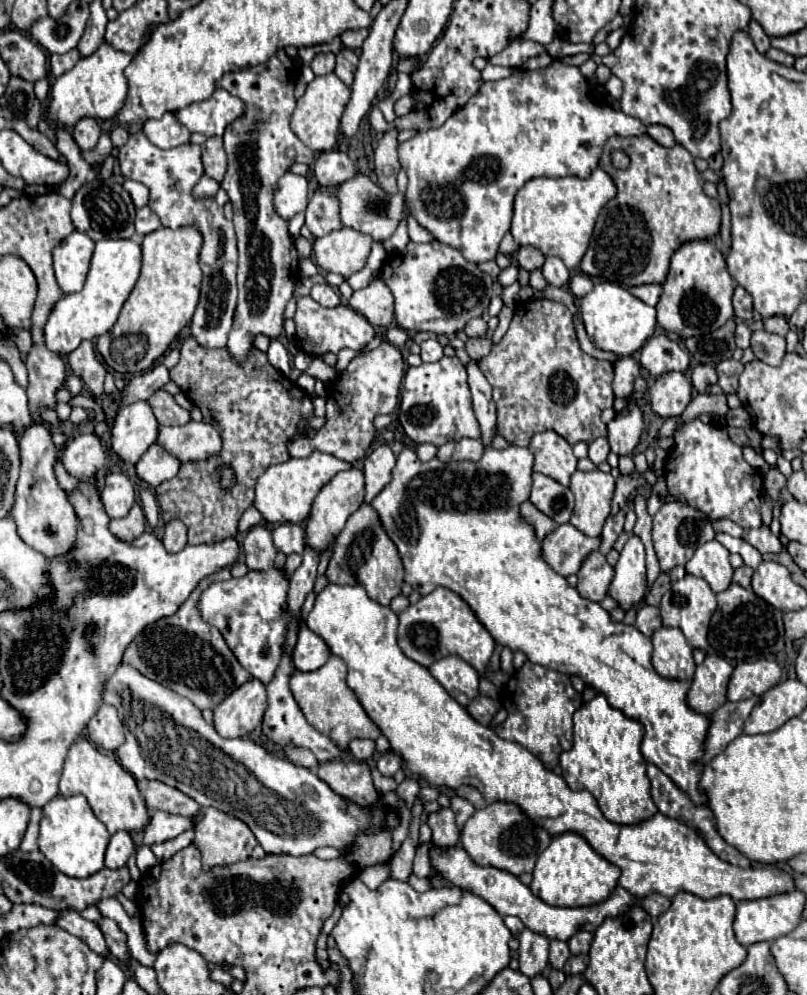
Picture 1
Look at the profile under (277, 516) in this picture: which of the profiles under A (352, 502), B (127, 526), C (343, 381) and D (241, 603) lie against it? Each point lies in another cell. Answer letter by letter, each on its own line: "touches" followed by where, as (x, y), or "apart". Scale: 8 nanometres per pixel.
A: touches (321, 488)
B: apart
C: touches (325, 452)
D: apart

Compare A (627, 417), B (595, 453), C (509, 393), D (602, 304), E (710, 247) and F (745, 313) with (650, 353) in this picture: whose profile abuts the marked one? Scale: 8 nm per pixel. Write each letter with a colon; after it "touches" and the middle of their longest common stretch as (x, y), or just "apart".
A: apart
B: apart
C: apart
D: touches (647, 340)
E: touches (671, 335)
F: apart

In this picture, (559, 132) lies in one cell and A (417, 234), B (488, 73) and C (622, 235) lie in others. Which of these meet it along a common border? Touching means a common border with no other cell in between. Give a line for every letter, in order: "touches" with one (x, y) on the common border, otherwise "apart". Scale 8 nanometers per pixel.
A: touches (422, 226)
B: touches (500, 78)
C: touches (621, 136)

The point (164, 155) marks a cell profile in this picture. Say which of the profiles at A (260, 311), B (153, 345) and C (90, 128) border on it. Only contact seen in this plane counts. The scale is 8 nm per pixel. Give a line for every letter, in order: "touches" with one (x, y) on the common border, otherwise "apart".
A: touches (236, 281)
B: touches (198, 262)
C: apart

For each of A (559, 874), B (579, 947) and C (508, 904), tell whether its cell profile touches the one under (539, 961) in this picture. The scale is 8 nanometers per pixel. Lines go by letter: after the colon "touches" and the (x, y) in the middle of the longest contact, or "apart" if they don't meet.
A: apart
B: apart
C: touches (538, 933)

